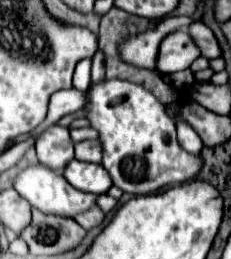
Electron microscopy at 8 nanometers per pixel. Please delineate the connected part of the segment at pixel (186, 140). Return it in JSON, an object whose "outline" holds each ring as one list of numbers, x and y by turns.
{"outline":[[184,121,178,123,176,127,178,127,178,141,180,141,180,145,184,149,188,149,190,153,200,153,202,147,204,147,200,135,188,123,184,123]]}

